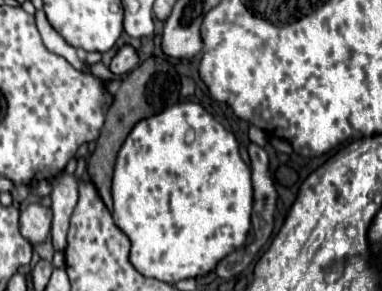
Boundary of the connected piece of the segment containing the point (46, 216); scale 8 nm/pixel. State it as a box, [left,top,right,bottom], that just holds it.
[19,203,53,245]

